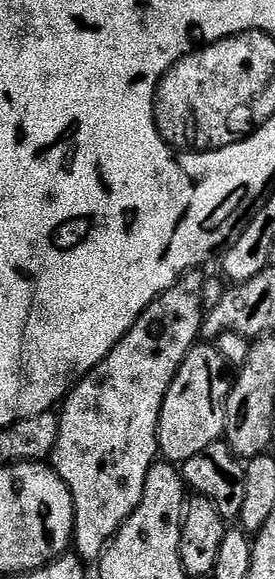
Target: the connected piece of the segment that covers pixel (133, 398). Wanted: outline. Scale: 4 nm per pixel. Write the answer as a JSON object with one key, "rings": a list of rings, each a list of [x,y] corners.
{"rings":[[[199,271],[187,273],[173,287],[169,287],[169,291],[165,291],[153,303],[149,303],[149,307],[139,316],[137,323],[133,323],[131,330],[123,336],[121,343],[117,343],[117,347],[113,347],[113,351],[109,351],[109,355],[105,359],[101,359],[101,363],[97,363],[97,367],[93,371],[89,371],[83,378],[76,383],[74,389],[63,398],[61,408],[58,410],[59,430],[57,431],[57,443],[54,451],[51,452],[49,464],[54,469],[57,476],[63,480],[69,487],[69,491],[73,495],[73,507],[75,508],[75,535],[73,538],[73,552],[76,557],[81,558],[84,563],[98,562],[103,553],[107,550],[107,545],[115,538],[115,532],[123,526],[125,519],[129,519],[129,515],[133,515],[133,511],[137,511],[137,507],[141,503],[141,495],[145,491],[145,475],[149,475],[149,467],[155,464],[160,456],[159,452],[159,416],[161,415],[161,407],[165,403],[165,395],[169,391],[169,387],[173,383],[173,379],[177,375],[177,371],[181,367],[181,363],[185,359],[185,355],[189,355],[189,351],[200,340],[201,330],[203,327],[203,318],[205,310],[203,308],[203,283],[204,274]]]}

